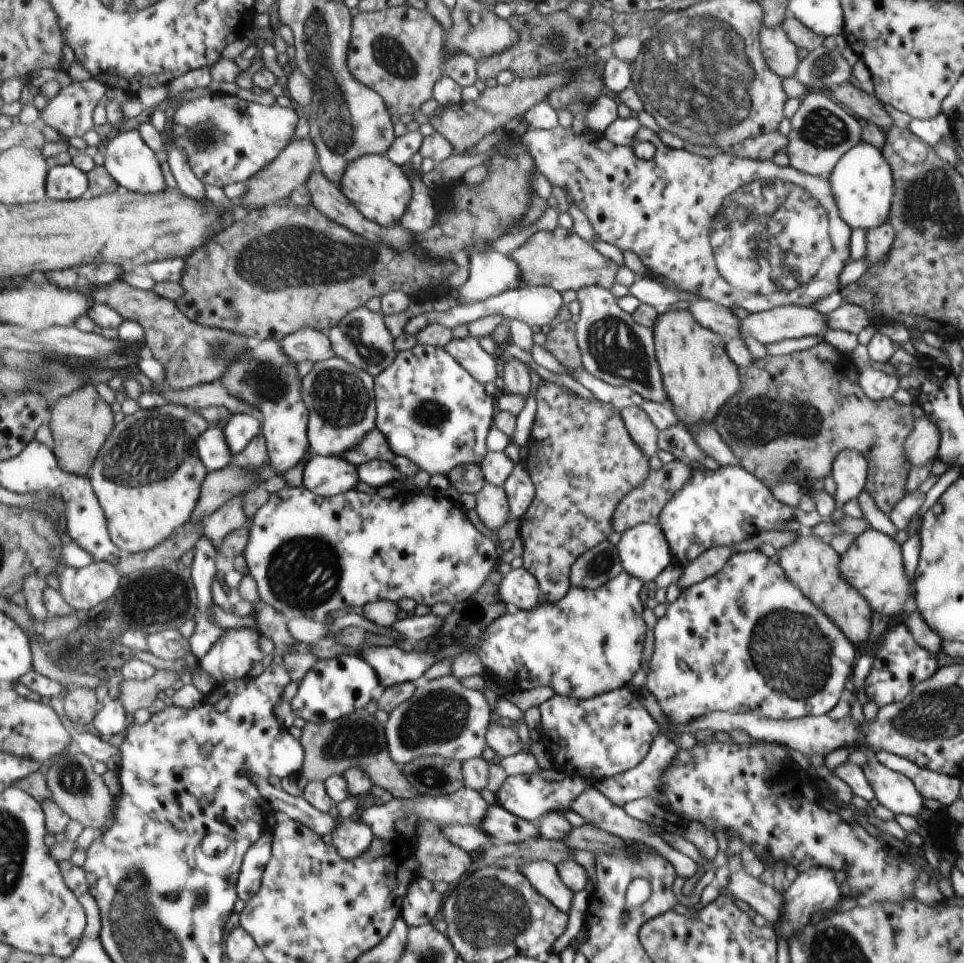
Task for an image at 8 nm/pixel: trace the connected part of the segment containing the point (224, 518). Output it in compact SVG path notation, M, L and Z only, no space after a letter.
M243 496L233 498L204 522L203 534L215 544L217 549L232 532L250 523L245 514Z

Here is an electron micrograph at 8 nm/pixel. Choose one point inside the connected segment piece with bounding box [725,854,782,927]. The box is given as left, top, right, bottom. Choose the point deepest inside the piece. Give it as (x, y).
(761, 897)

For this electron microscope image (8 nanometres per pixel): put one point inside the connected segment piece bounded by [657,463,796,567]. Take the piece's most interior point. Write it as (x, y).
(722, 507)

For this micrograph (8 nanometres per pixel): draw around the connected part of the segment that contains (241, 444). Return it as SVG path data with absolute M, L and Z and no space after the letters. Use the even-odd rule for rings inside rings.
M250 412L233 414L223 427L233 457L241 454L253 438L262 433L259 420L255 416L251 416Z

